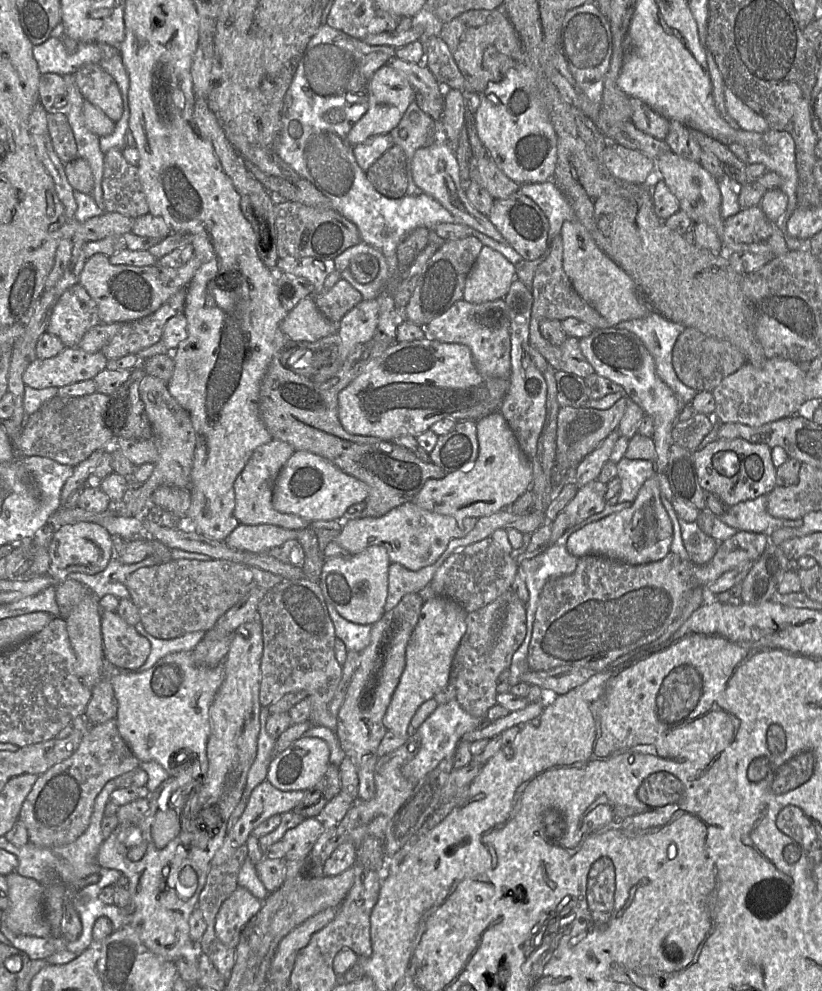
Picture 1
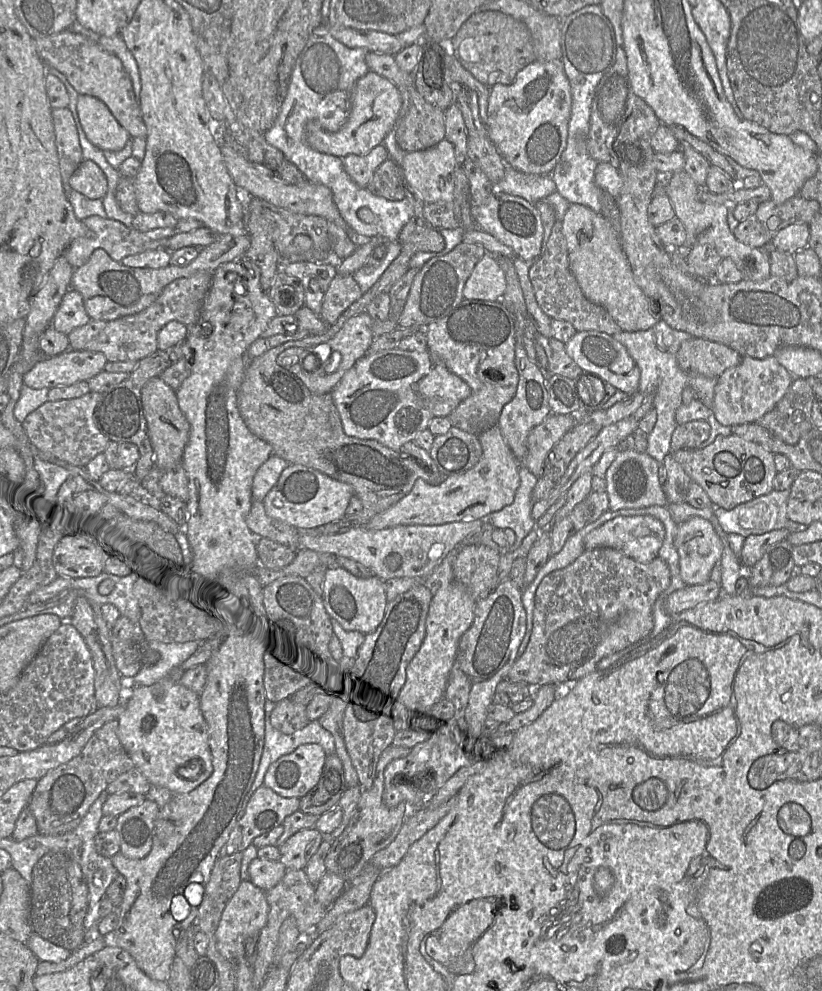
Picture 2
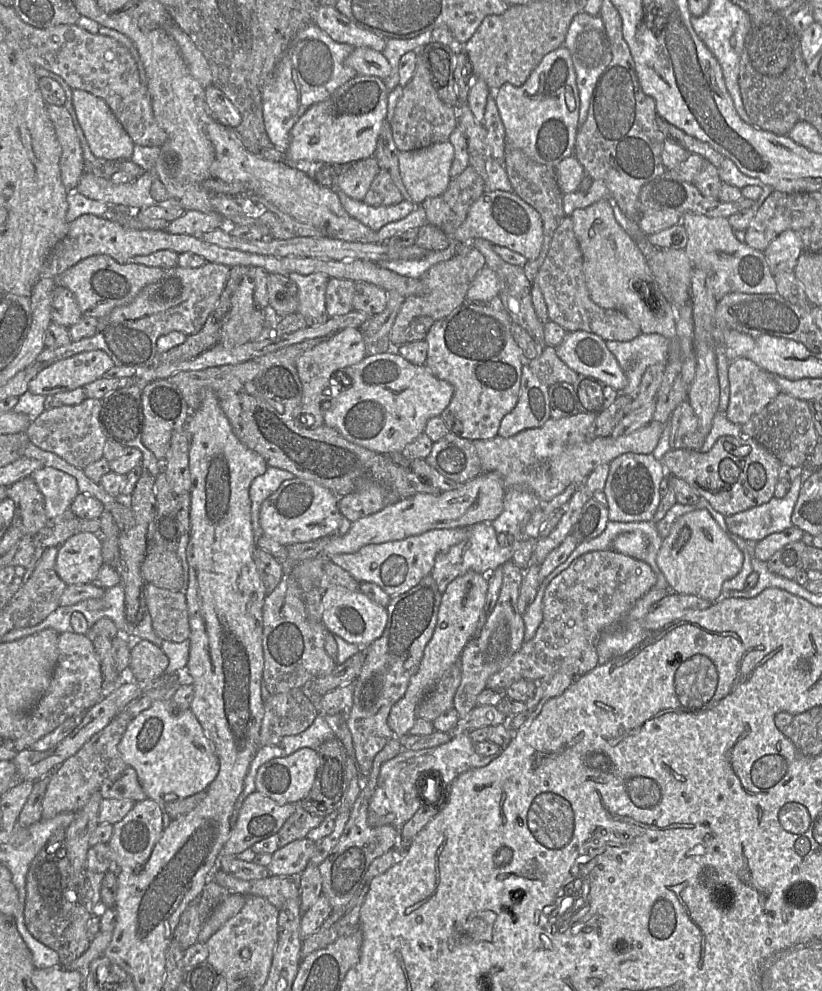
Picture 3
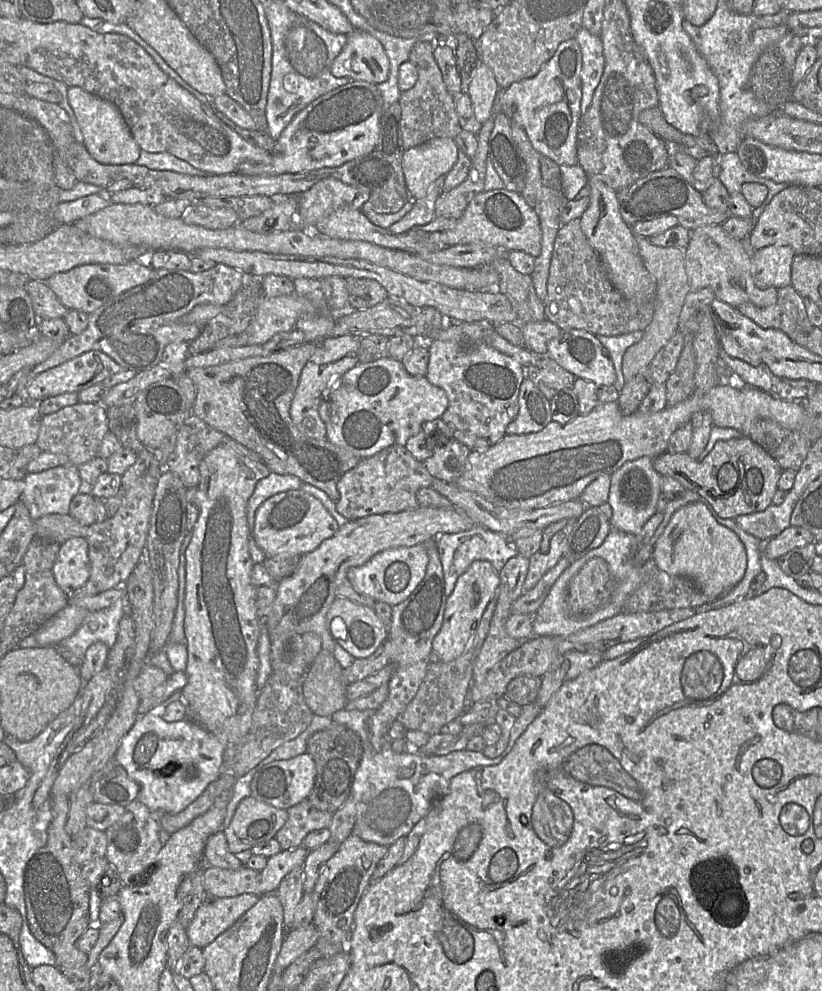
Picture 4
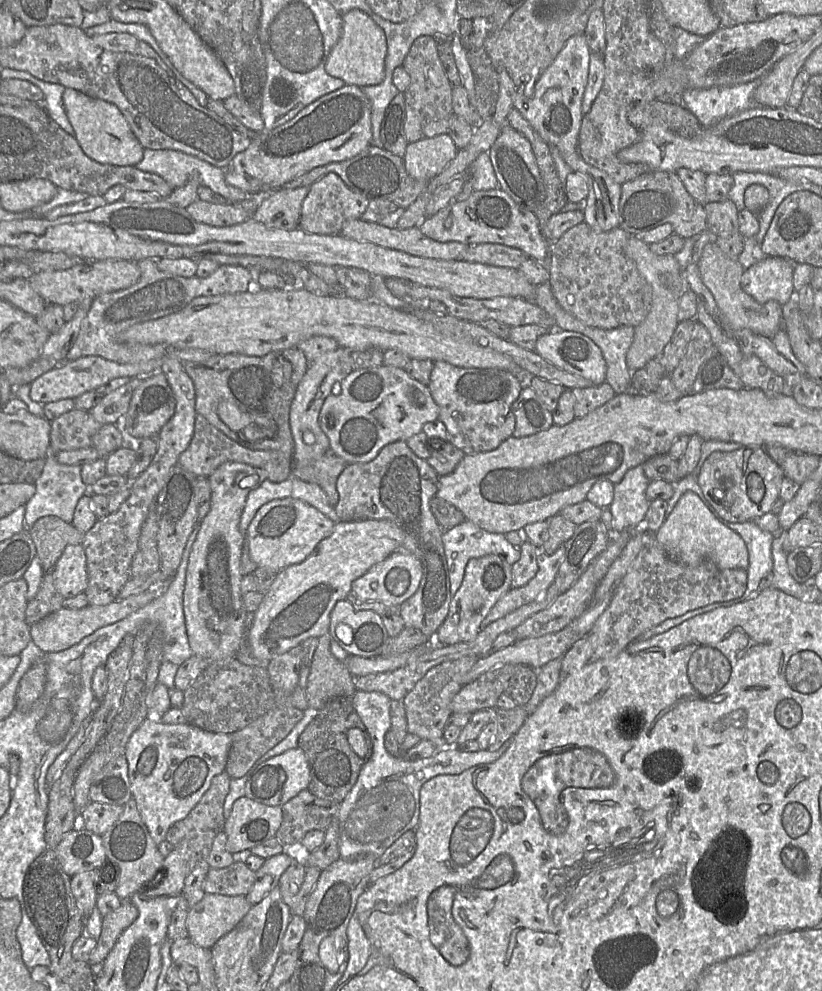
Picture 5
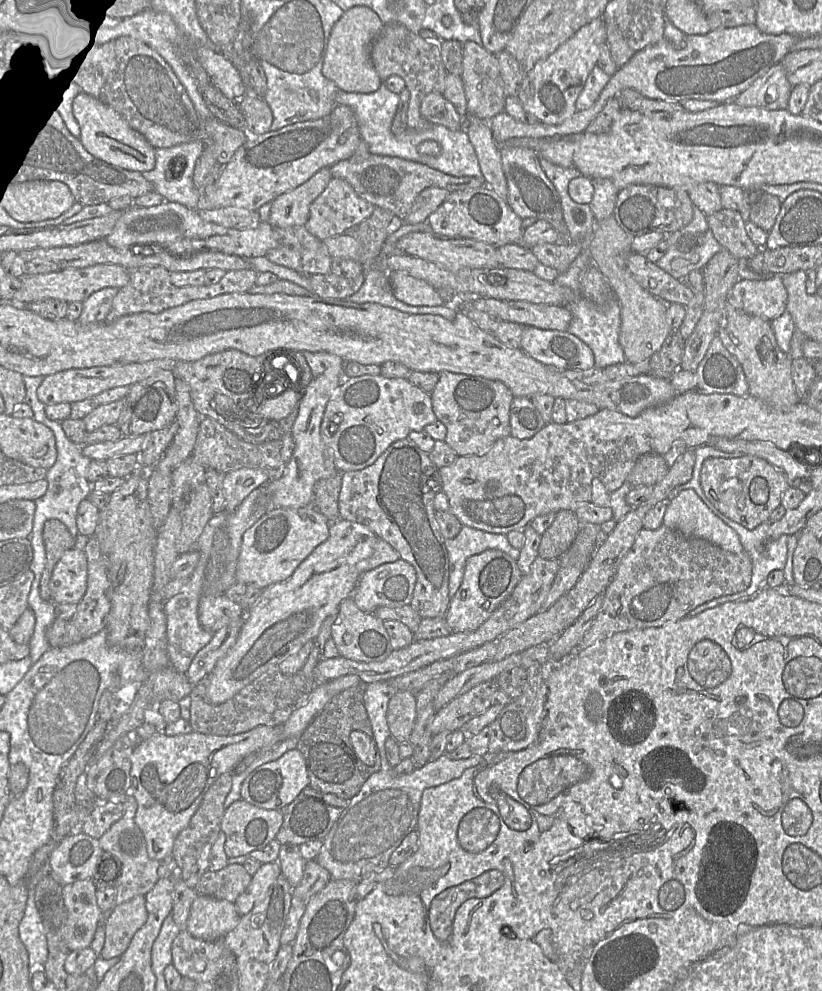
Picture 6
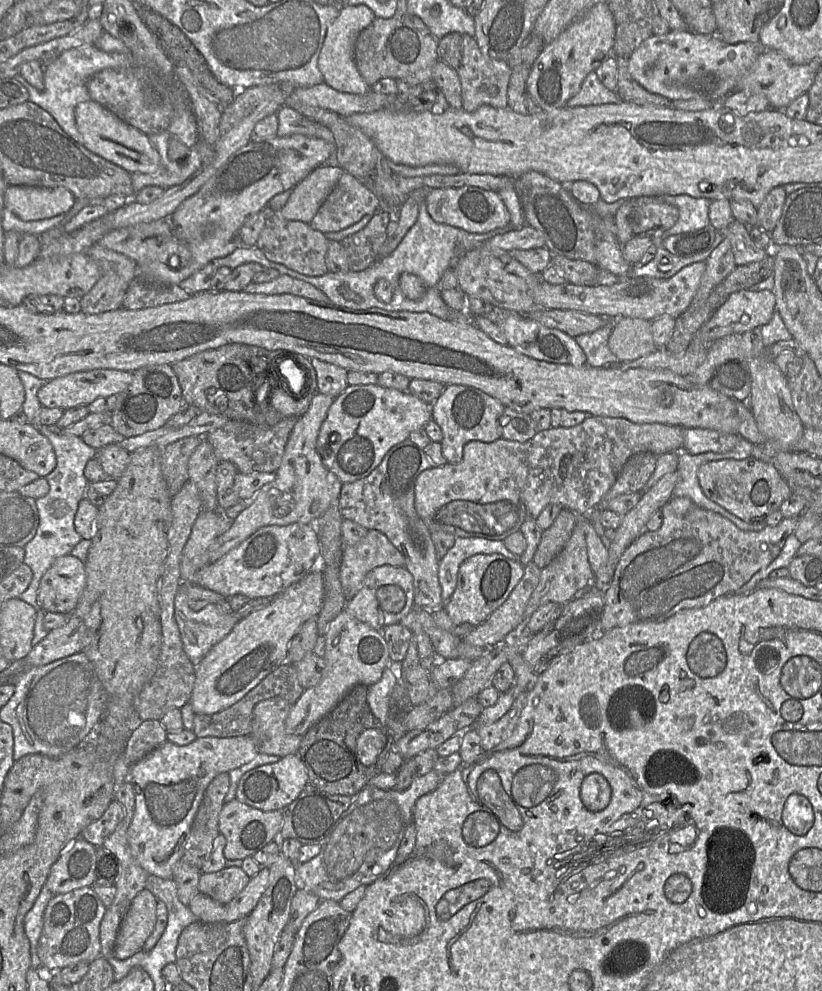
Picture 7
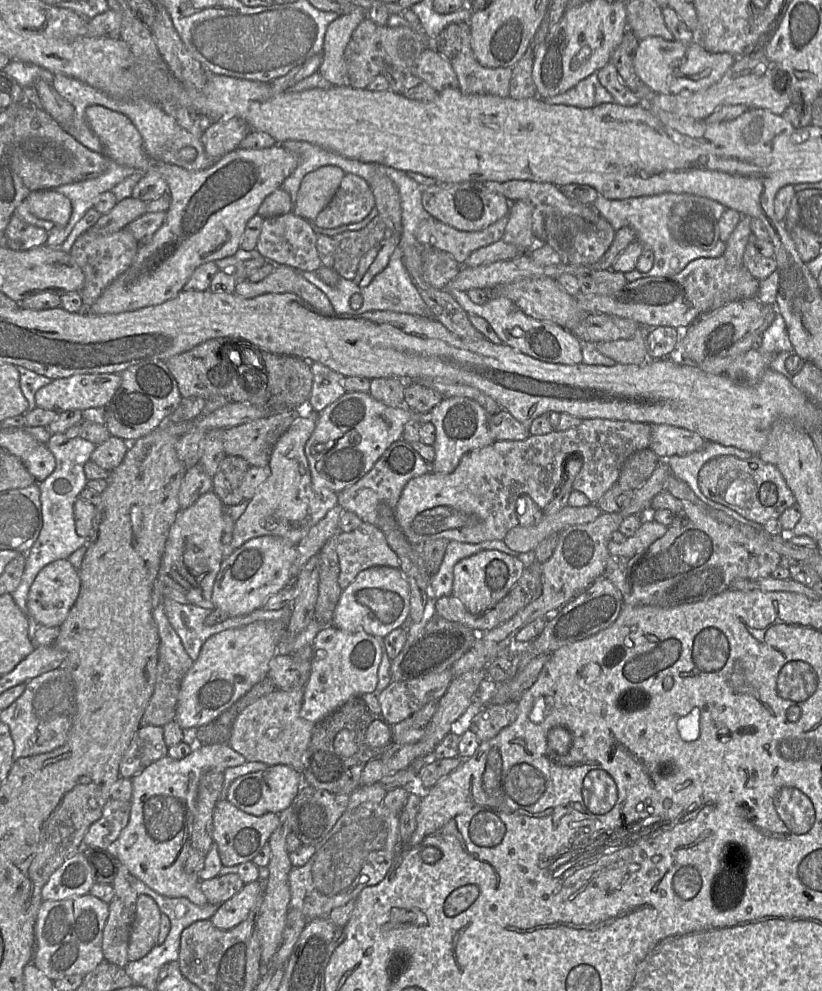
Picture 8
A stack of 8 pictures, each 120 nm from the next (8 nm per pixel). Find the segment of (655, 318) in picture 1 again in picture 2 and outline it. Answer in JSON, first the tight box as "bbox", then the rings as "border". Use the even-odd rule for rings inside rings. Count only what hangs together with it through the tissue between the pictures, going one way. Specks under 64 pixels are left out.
{"bbox":[612,320,718,463],"border":[[[659,320],[648,330],[621,331],[612,335],[628,351],[640,369],[640,382],[638,392],[644,396],[653,394],[653,408],[657,412],[657,421],[648,435],[646,452],[659,463],[663,463],[665,456],[671,452],[671,438],[677,423],[676,410],[683,404],[682,392],[684,388],[694,389],[696,398],[711,408],[714,399],[714,388],[718,378],[705,377],[698,374],[688,374],[680,369],[677,363],[677,352],[682,342],[693,337],[689,333],[673,329],[665,322]]]}

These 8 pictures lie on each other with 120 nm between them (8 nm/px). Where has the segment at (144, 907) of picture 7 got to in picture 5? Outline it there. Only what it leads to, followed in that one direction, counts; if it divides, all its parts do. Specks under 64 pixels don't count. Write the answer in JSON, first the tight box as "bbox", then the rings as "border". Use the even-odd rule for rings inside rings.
{"bbox":[88,901,138,965],"border":[[[123,901],[117,910],[102,917],[101,934],[96,947],[90,954],[88,963],[93,965],[104,962],[120,935],[137,919],[138,915],[138,909],[134,904]]]}

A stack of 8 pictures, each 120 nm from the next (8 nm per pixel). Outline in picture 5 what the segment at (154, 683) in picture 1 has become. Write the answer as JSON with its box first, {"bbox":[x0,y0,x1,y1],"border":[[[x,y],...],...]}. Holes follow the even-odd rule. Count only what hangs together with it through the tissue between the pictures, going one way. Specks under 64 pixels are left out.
{"bbox":[125,719,232,846],"border":[[[145,719],[130,737],[125,757],[132,797],[157,846],[170,827],[187,817],[209,789],[212,779],[225,771],[232,736],[209,732],[189,723],[164,724]]]}

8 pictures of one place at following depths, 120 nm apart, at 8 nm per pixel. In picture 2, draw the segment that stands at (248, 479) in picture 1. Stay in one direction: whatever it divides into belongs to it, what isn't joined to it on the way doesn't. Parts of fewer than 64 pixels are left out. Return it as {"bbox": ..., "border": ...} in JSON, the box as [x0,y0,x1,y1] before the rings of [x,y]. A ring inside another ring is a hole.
{"bbox":[246,501,300,551],"border":[[[252,501],[246,523],[256,538],[267,538],[298,551],[300,530],[266,514],[264,502]]]}

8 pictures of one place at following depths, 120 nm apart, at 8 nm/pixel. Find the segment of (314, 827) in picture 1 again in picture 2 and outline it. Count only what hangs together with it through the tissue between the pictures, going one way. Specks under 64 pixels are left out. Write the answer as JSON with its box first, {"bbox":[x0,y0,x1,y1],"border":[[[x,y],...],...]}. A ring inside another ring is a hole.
{"bbox":[279,827,325,869],"border":[[[315,827],[298,831],[280,847],[279,861],[287,869],[304,869],[310,858],[317,852],[325,836]]]}

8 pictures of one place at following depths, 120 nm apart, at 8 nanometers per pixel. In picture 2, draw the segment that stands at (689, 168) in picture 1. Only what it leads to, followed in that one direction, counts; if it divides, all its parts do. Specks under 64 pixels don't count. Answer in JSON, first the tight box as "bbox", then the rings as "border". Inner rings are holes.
{"bbox":[662,170,771,281],"border":[[[684,170],[676,172],[674,174],[672,174],[672,175],[662,176],[662,178],[665,179],[666,194],[668,195],[668,197],[669,197],[672,205],[673,205],[676,217],[682,222],[682,224],[684,225],[685,231],[686,231],[686,243],[685,243],[684,246],[693,247],[696,243],[712,245],[722,259],[729,258],[729,259],[731,259],[735,263],[737,268],[743,274],[743,279],[752,280],[752,281],[763,281],[763,280],[765,280],[765,279],[767,279],[767,278],[769,278],[771,276],[771,274],[770,274],[770,259],[769,259],[769,255],[767,254],[766,249],[765,248],[751,247],[751,246],[748,246],[748,245],[746,245],[746,244],[744,244],[744,243],[742,243],[742,242],[740,242],[740,241],[738,241],[736,239],[736,237],[733,235],[733,233],[730,230],[730,227],[728,225],[728,208],[725,205],[722,205],[722,204],[711,204],[711,203],[705,203],[705,202],[701,201],[699,199],[699,197],[698,197],[698,193],[699,193],[700,189],[706,189],[706,188],[699,187],[694,182],[694,180]]]}

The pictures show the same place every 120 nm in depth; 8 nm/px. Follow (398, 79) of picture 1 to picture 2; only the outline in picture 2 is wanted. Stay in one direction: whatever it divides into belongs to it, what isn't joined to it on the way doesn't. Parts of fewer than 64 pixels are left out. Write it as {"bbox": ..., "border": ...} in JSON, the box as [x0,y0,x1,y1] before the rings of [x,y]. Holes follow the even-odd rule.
{"bbox":[307,71,402,158],"border":[[[369,71],[360,78],[350,96],[350,111],[344,126],[337,132],[328,132],[314,123],[307,125],[307,142],[315,150],[344,158],[349,154],[365,155],[382,144],[396,123],[402,107],[400,89],[387,78]]]}

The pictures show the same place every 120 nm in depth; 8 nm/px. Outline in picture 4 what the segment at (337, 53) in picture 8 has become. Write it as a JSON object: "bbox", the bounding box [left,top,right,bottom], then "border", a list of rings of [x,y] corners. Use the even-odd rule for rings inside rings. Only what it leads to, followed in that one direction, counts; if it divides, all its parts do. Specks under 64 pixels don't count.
{"bbox":[331,29,390,84],"border":[[[355,29],[331,66],[333,76],[373,84],[387,80],[390,61],[381,42],[366,31]]]}

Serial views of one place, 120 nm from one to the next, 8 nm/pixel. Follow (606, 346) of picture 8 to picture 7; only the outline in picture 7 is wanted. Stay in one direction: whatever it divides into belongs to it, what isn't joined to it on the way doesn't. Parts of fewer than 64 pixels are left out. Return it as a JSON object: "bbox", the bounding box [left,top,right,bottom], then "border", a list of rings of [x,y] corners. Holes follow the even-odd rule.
{"bbox":[608,317,656,361],"border":[[[630,317],[613,320],[608,347],[619,361],[633,361],[656,350],[651,321]]]}

